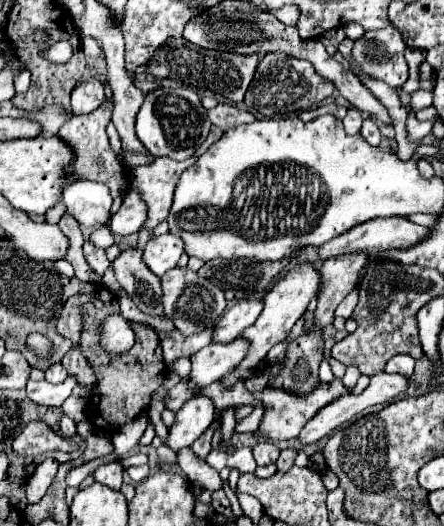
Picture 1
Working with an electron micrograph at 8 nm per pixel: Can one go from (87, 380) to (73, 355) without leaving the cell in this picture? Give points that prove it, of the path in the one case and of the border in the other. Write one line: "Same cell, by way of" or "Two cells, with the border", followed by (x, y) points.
Same cell, by way of (76, 369)

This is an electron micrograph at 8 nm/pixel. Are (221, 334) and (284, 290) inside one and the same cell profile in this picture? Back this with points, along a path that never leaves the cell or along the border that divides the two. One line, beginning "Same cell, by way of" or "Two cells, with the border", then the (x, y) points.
Two cells, with the border (241, 337), (242, 332), (248, 326), (254, 324), (262, 313), (263, 302), (259, 299)

